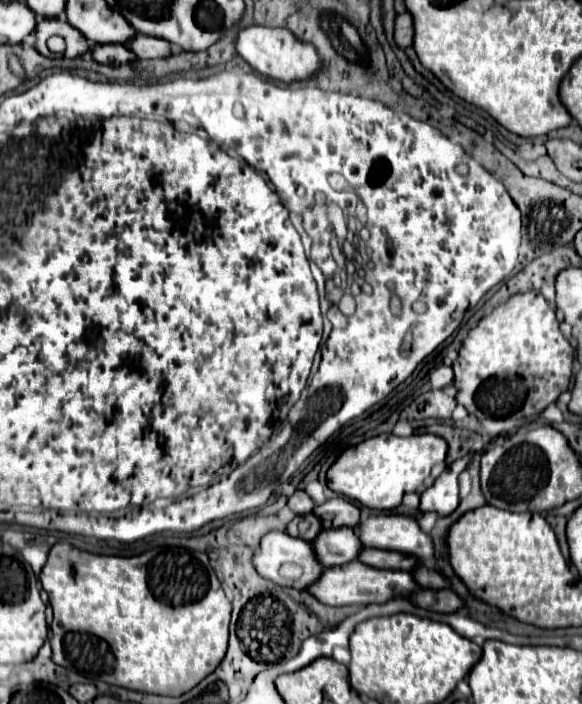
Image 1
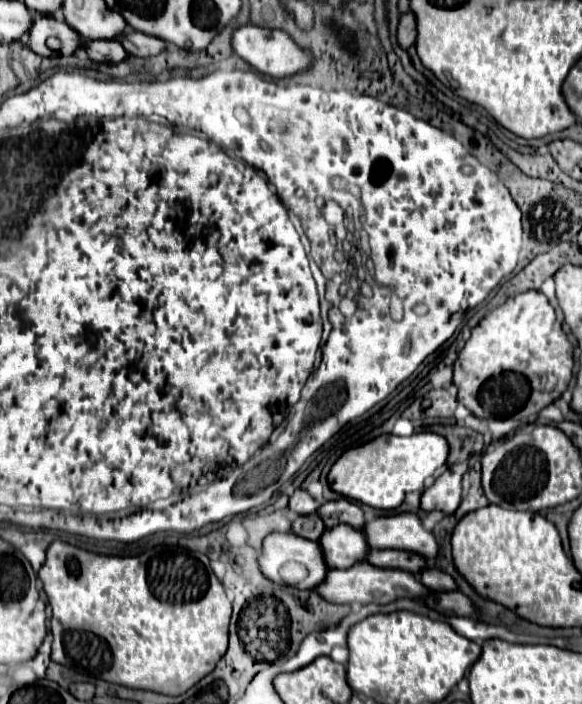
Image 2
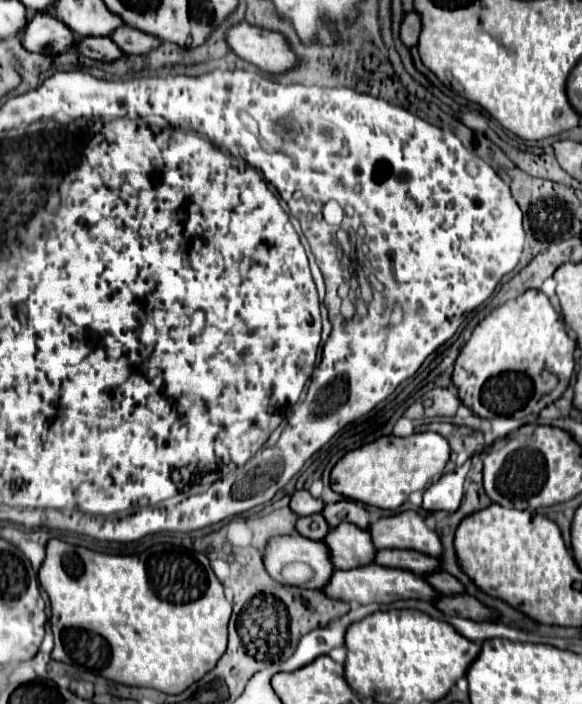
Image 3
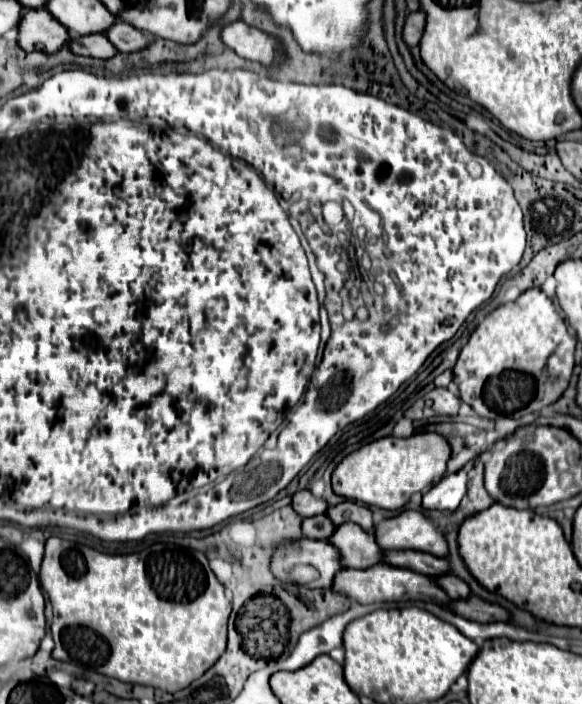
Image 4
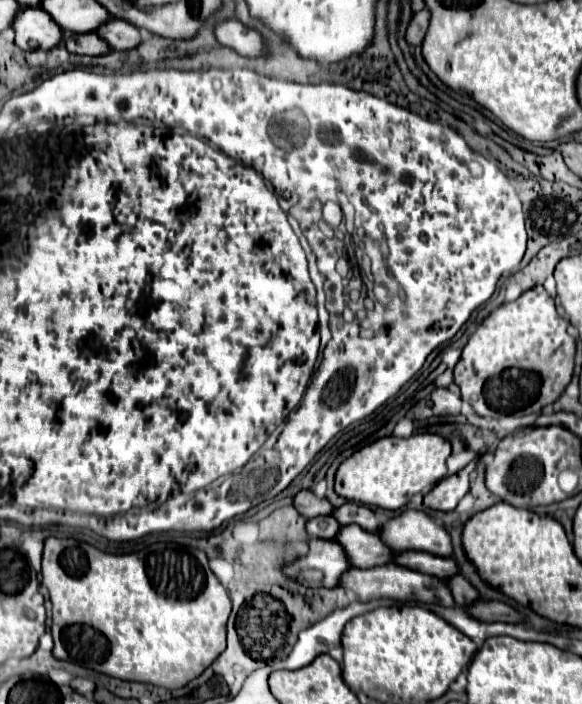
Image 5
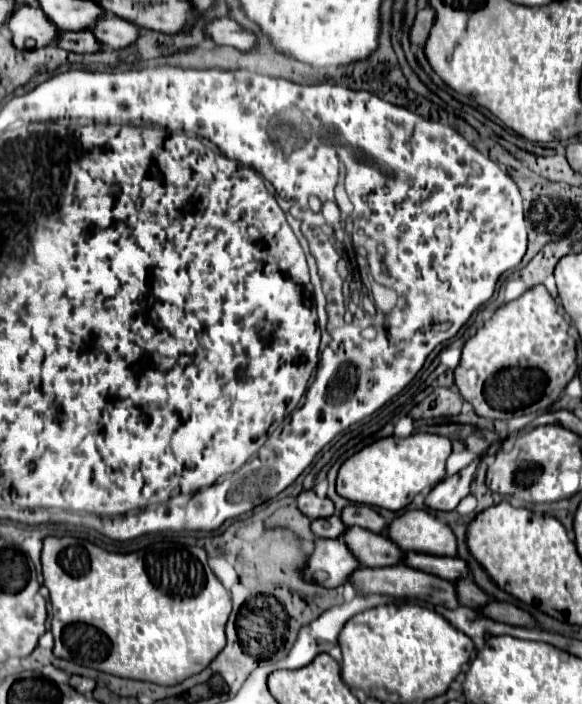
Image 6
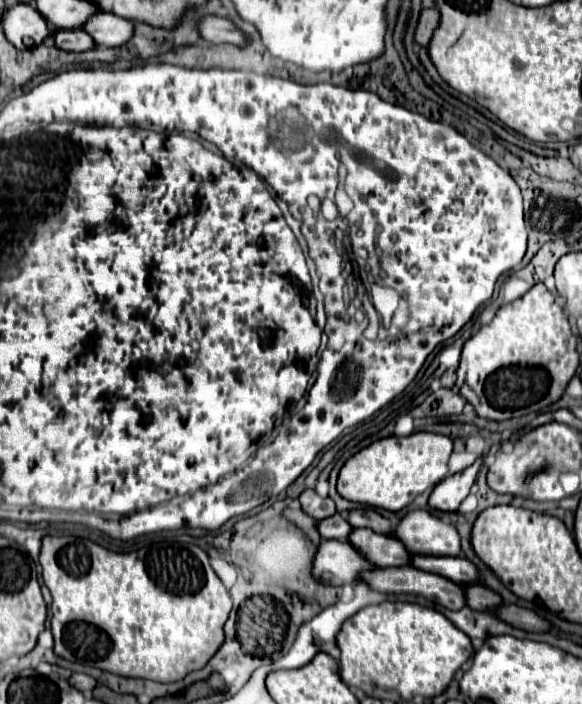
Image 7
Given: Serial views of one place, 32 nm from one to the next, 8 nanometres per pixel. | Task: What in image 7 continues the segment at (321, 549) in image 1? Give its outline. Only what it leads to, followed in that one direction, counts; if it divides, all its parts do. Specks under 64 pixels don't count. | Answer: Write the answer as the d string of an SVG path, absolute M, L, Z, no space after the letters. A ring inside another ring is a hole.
M354 528L352 536L348 536L348 542L354 548L360 548L364 556L368 554L368 560L372 560L372 564L380 568L410 564L410 552L402 546L400 540L376 534L370 528Z

